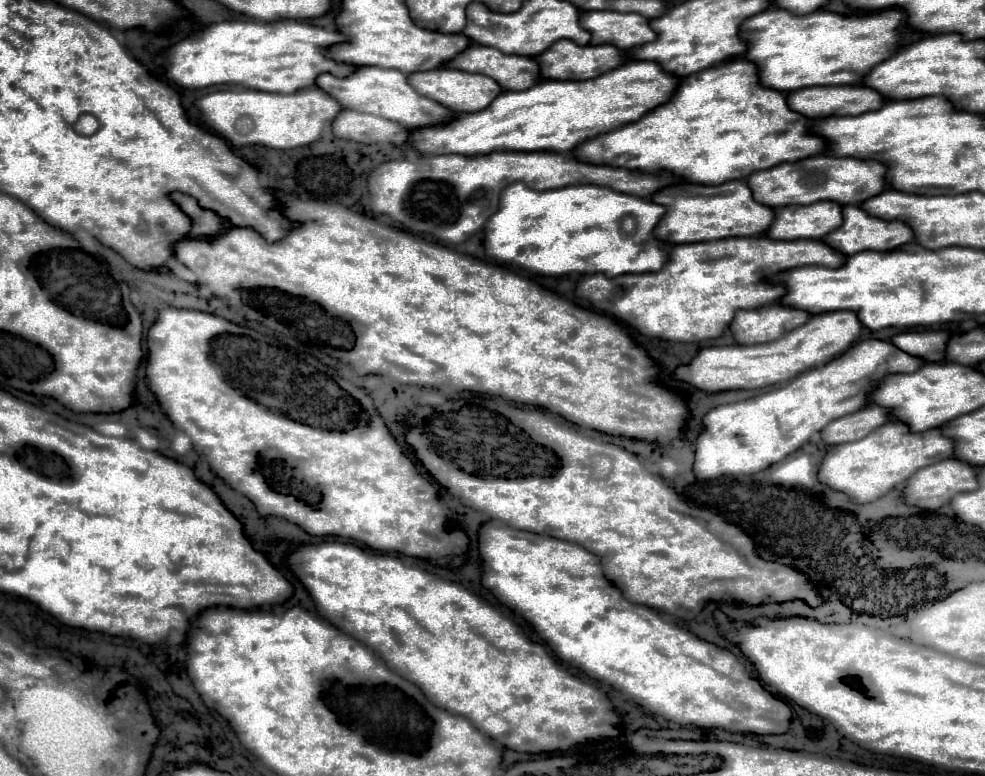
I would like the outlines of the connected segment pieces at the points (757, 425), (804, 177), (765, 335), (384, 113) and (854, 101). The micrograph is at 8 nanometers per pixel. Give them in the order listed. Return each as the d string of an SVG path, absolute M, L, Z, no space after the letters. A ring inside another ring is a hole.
M866 339L850 347L846 353L834 357L832 361L800 373L796 379L788 381L782 387L764 391L752 399L746 401L736 401L736 403L726 403L710 409L704 419L704 431L696 439L696 453L694 453L694 473L698 479L710 481L718 477L730 477L730 475L754 475L758 471L768 469L770 465L782 461L790 453L798 451L810 437L812 433L820 431L826 427L830 421L840 419L844 415L856 413L858 409L866 407L864 403L864 387L872 383L872 379L884 379L884 375L892 375L896 371L916 371L924 361L916 359L912 355L904 355L904 351L892 347L888 341L878 341L878 339Z
M814 155L796 163L782 163L768 171L756 171L748 177L752 197L766 207L808 205L816 201L836 201L840 205L856 205L876 191L884 191L884 167L880 163L864 163L864 159L832 159L830 155Z
M772 303L750 311L736 311L730 331L738 345L770 343L800 327L800 323L806 323L808 317L810 315L804 315L804 311L792 311L790 307Z
M356 67L356 71L352 71L348 77L334 77L330 73L322 73L316 77L316 87L322 89L332 99L336 99L344 109L378 115L378 117L396 121L406 129L424 127L424 123L436 123L436 119L444 119L444 115L452 115L452 111L448 111L440 103L418 95L408 85L406 75L396 69Z
M806 87L786 95L786 103L792 111L808 119L824 119L832 115L862 115L864 111L876 111L884 105L882 95L868 91L868 87Z

